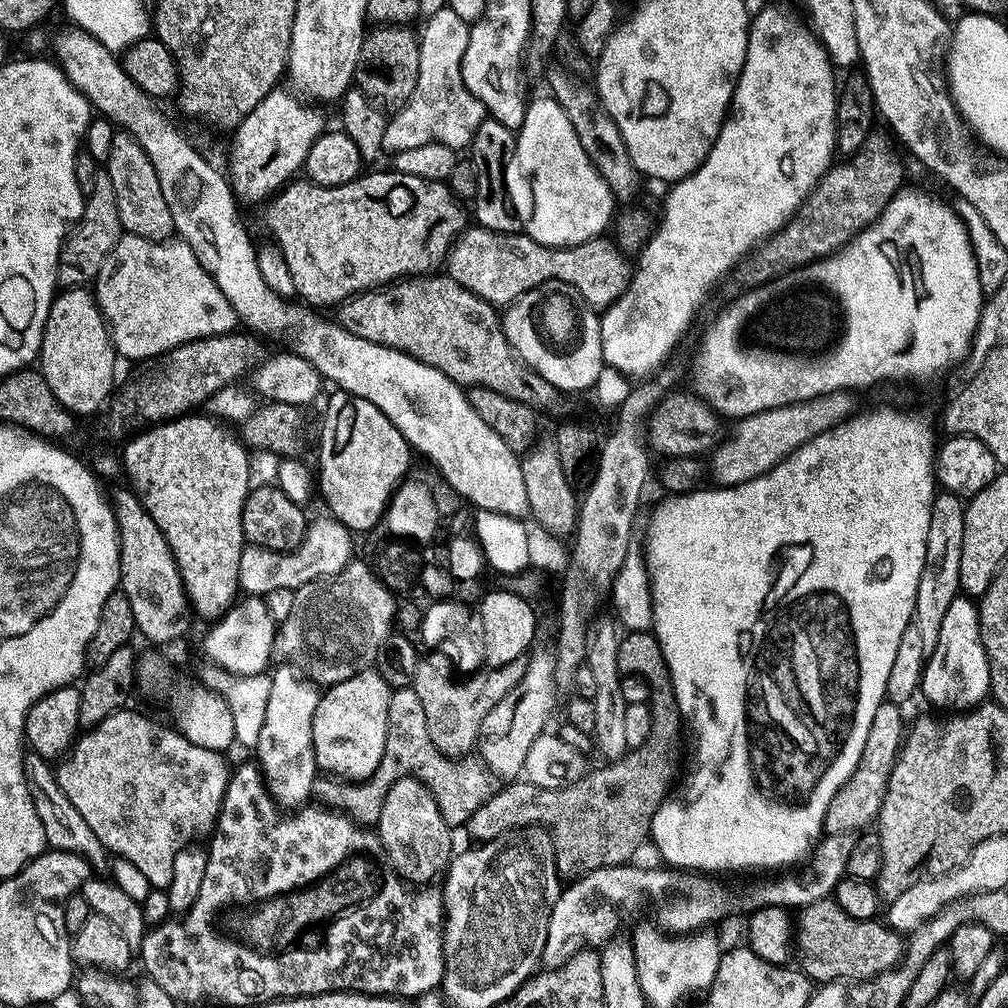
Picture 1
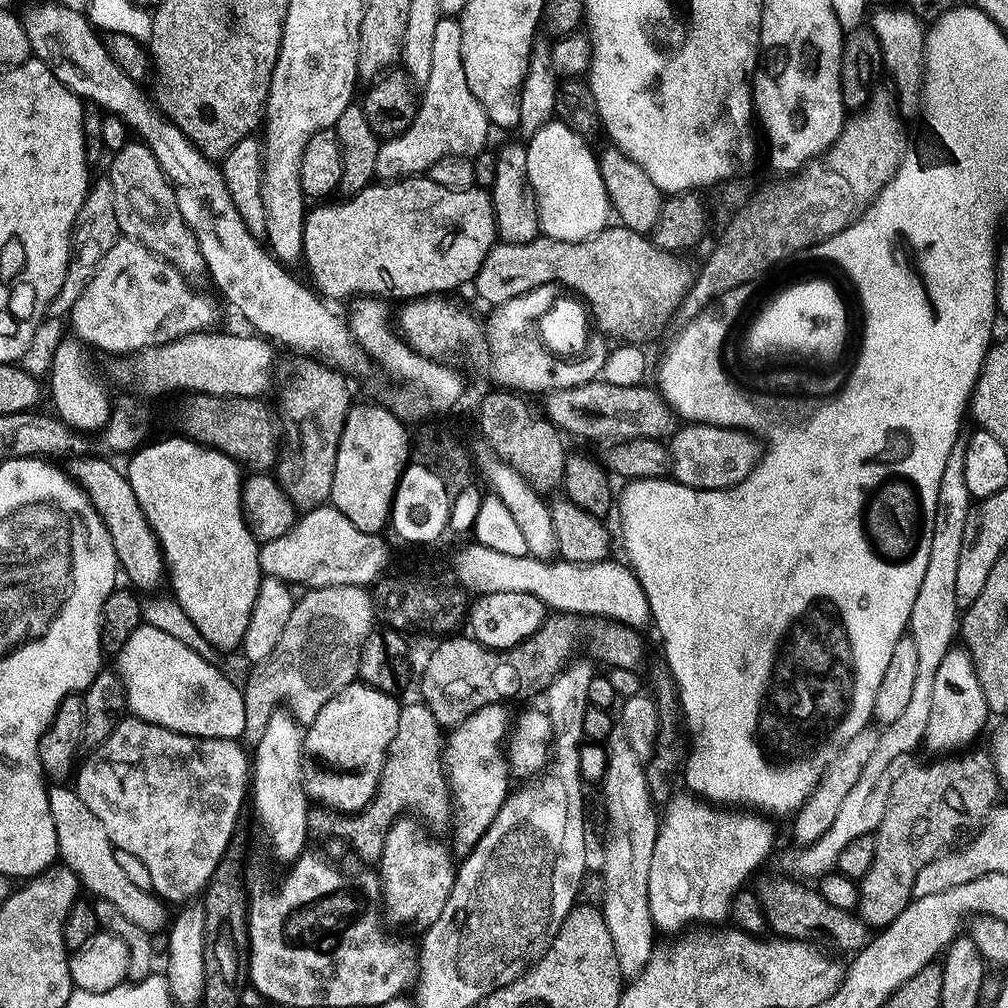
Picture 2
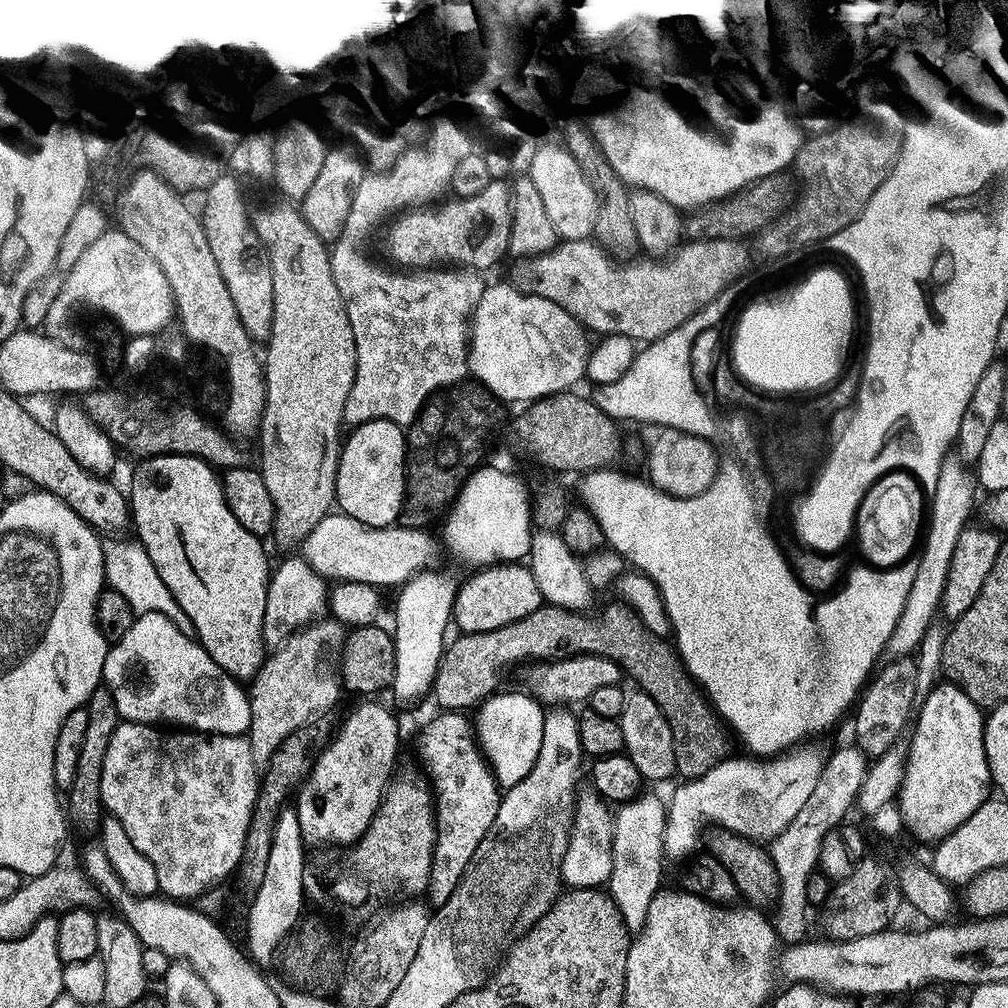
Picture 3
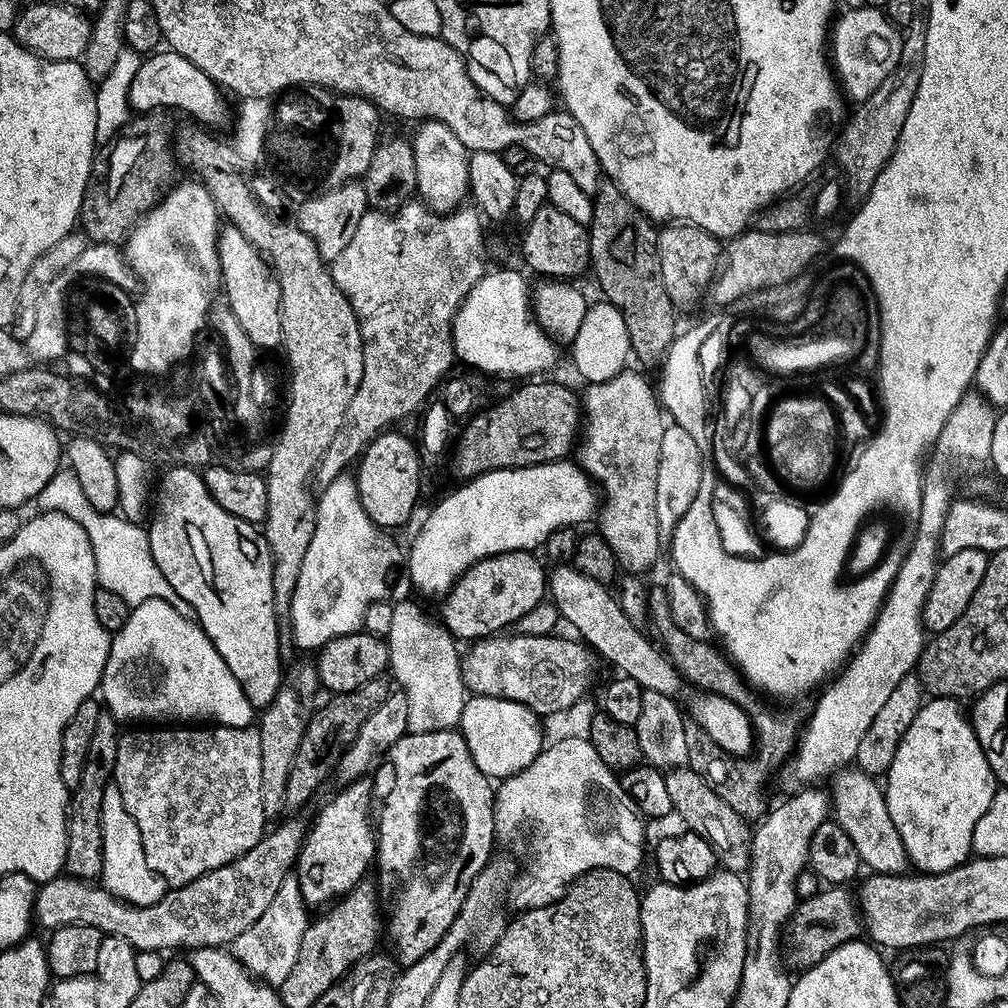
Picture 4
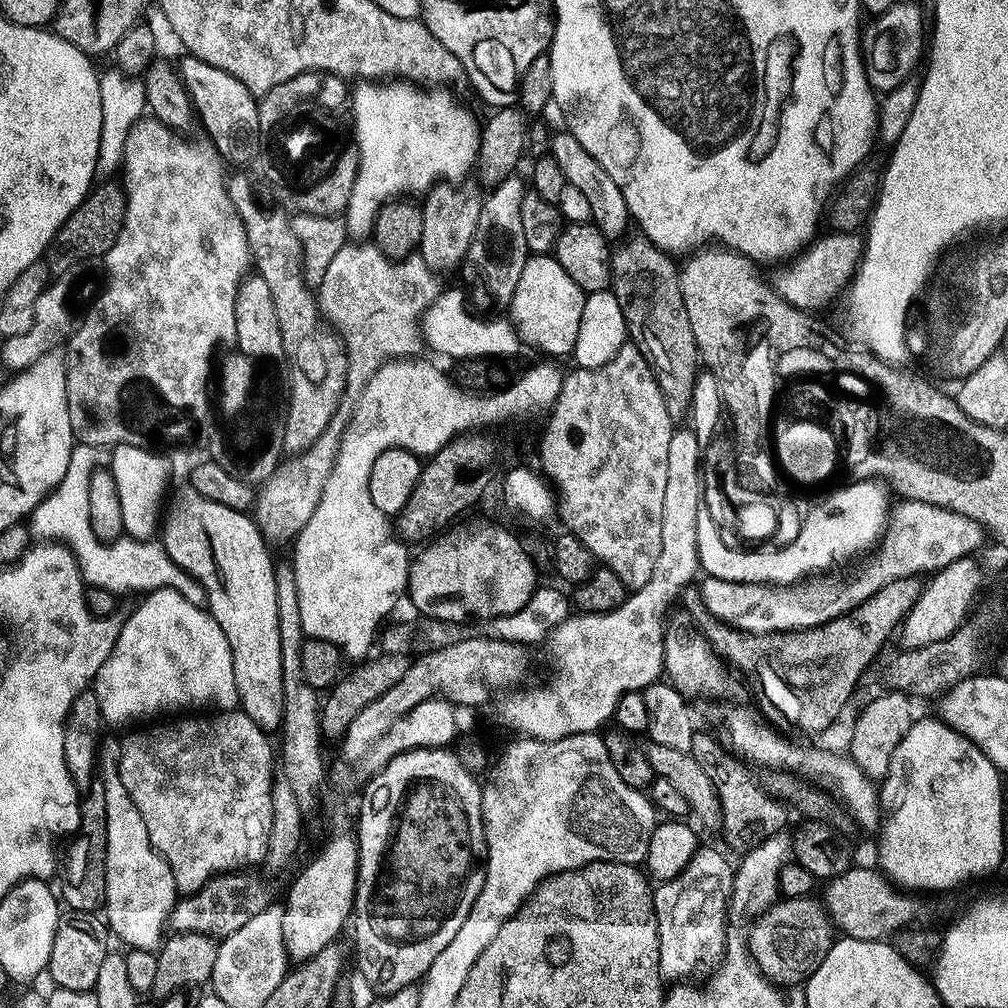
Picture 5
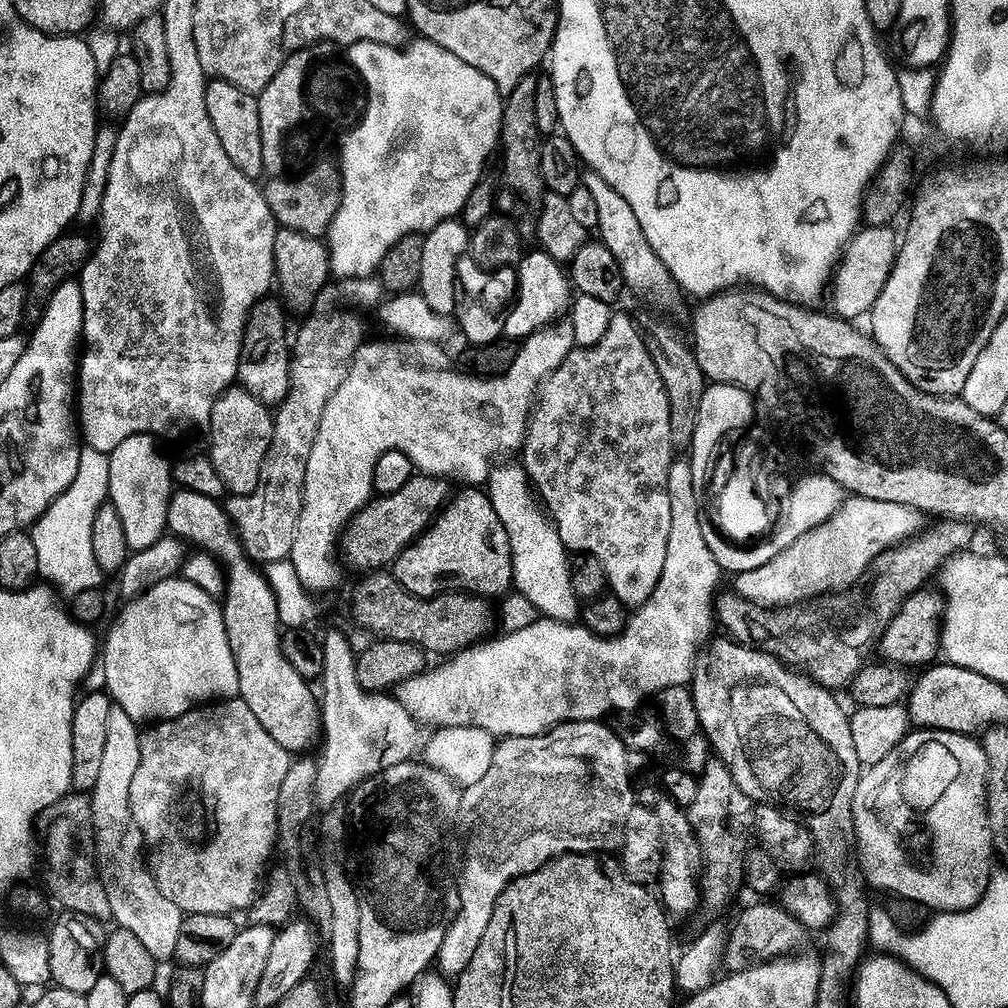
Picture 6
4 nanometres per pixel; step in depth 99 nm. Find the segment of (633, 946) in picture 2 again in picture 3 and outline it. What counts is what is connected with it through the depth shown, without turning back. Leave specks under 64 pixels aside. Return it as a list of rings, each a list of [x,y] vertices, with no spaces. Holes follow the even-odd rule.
[[[645,791],[615,809],[612,829],[612,873],[606,885],[606,891],[618,906],[629,933],[639,933],[646,922],[646,910],[650,902],[661,891],[660,863],[665,863],[664,855],[664,818],[666,804],[654,793]]]

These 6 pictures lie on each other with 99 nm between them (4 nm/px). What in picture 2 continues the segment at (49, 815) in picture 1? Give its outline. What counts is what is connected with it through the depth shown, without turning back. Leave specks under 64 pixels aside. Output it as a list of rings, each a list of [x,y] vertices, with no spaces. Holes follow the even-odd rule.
[[[64,784],[49,787],[48,801],[54,821],[57,855],[63,865],[78,877],[81,887],[97,899],[111,902],[127,919],[149,934],[161,931],[167,923],[165,903],[151,891],[134,885],[119,865],[116,851],[90,808],[82,802],[75,789]]]

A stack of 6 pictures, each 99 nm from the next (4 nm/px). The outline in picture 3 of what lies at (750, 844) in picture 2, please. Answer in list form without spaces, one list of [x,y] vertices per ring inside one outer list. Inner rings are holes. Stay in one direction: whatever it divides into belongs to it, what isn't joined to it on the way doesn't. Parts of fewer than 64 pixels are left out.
[[[793,746],[771,758],[716,762],[695,778],[680,782],[672,797],[666,800],[665,857],[669,861],[687,861],[697,851],[696,843],[699,840],[701,843],[702,833],[709,826],[726,828],[737,836],[757,842],[775,840],[786,826],[790,826],[790,822],[794,822],[798,810],[806,806],[824,769],[825,753],[804,747],[808,746]]]

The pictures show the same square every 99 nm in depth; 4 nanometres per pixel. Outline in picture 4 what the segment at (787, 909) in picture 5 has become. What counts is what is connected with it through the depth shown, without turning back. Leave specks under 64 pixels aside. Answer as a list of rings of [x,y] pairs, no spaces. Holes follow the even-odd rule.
[[[828,886],[797,903],[782,933],[782,959],[793,973],[813,968],[826,954],[861,935],[860,910],[853,893],[851,896],[848,891],[844,886]]]

